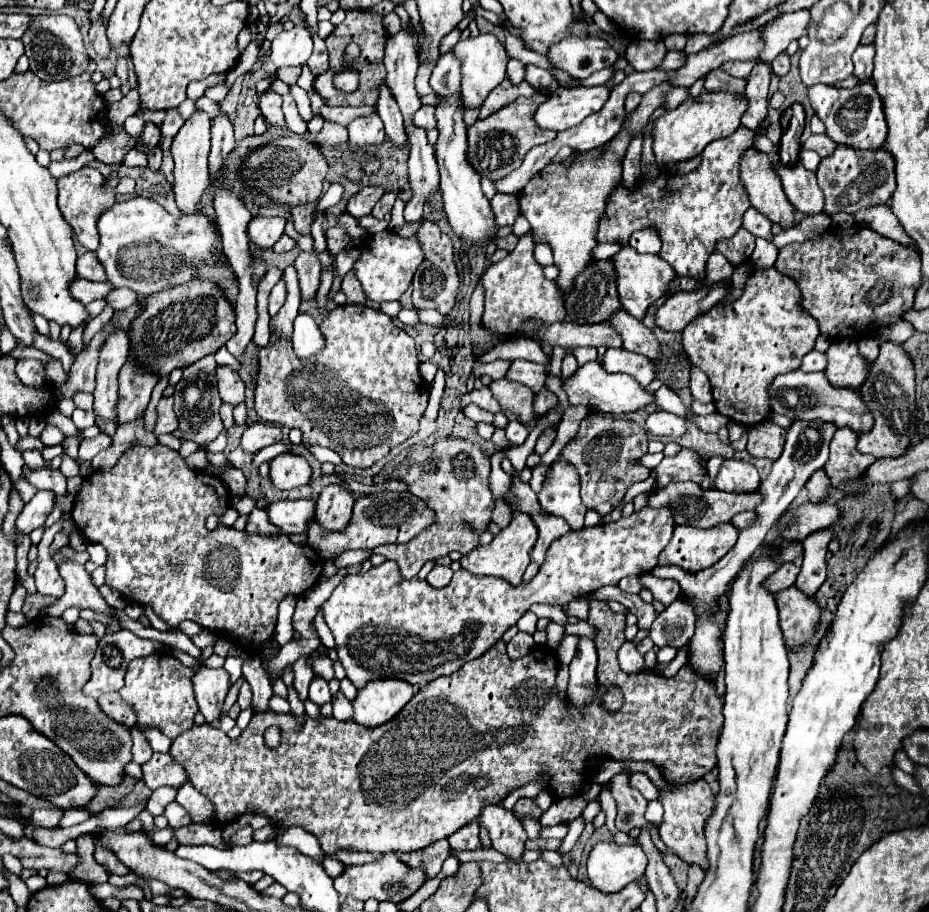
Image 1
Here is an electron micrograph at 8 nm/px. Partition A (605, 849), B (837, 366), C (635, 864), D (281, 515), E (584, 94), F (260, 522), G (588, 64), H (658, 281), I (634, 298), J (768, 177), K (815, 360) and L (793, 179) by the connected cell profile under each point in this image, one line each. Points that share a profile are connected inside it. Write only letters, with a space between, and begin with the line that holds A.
A C
B
D
E
F
G
H I
J
K
L

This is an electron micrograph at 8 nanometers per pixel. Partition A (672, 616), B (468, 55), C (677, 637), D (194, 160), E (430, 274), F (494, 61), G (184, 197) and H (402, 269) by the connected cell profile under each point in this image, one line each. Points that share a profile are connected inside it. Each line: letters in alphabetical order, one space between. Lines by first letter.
A C
B F
D G
E
H

